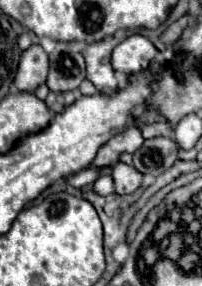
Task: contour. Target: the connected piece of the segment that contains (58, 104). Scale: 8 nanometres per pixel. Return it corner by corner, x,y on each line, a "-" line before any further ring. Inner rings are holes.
49,92
45,104
51,108
51,112
61,112
65,106
73,104
75,98
77,98
75,92

